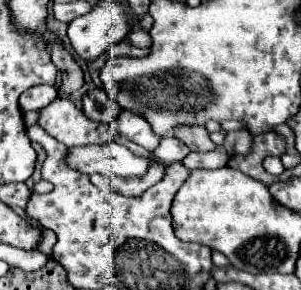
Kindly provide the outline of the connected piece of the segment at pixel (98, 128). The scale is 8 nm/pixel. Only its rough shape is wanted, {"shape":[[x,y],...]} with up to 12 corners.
{"shape":[[68,98],[40,110],[38,126],[68,148],[118,142],[152,154],[126,136],[88,120]]}

